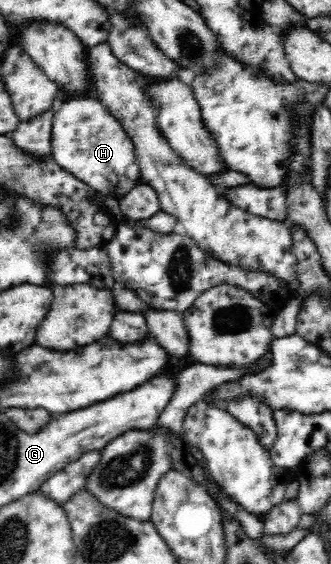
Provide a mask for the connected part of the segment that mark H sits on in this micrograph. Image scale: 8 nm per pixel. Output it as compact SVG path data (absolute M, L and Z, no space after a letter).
M90 93L86 97L72 97L62 100L52 115L50 143L51 157L60 168L104 195L120 199L128 191L131 191L142 178L138 162L136 162L134 144L128 138L128 133L124 132L120 121L108 112L104 103Z

